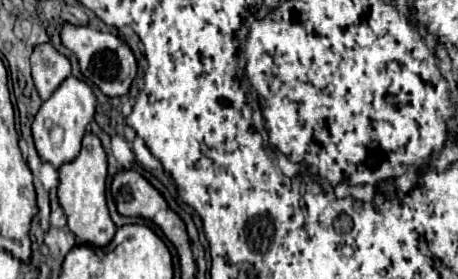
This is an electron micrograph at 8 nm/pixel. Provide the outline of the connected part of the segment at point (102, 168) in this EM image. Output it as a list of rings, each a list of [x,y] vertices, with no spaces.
[[[86,132],[80,154],[74,160],[60,166],[58,202],[64,208],[70,232],[82,244],[104,246],[116,234],[116,226],[114,226],[114,222],[108,214],[108,206],[106,206],[106,152],[96,134]]]

